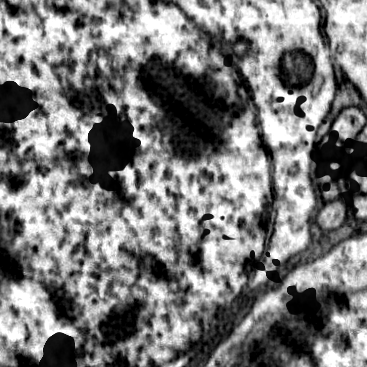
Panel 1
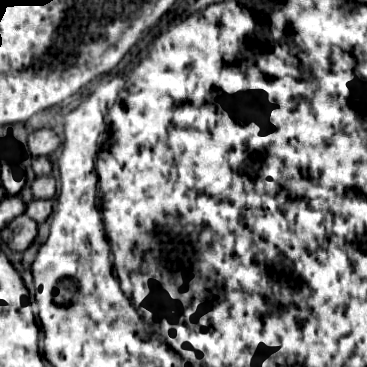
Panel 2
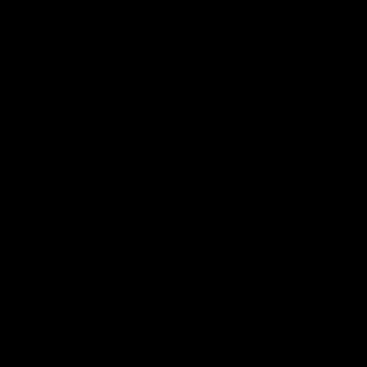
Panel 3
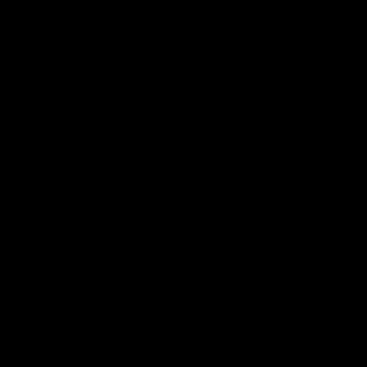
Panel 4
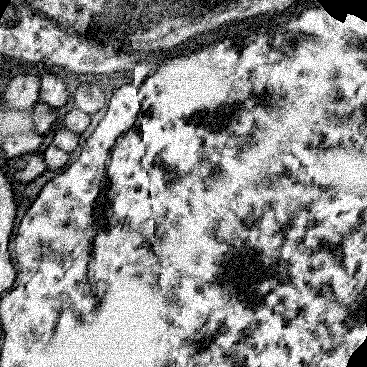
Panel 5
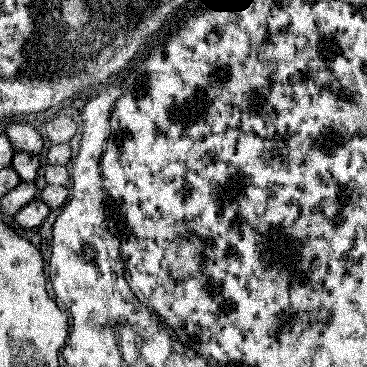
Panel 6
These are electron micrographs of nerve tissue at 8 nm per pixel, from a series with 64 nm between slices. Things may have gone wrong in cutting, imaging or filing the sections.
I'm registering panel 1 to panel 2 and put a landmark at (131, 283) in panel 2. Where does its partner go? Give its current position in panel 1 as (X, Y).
(232, 82)

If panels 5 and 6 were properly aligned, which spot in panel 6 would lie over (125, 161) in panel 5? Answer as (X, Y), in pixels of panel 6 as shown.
(115, 173)

